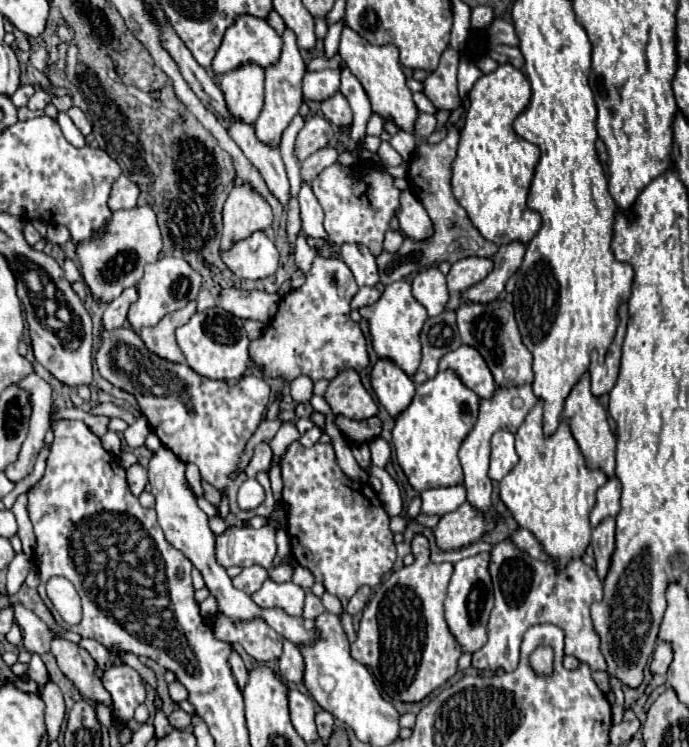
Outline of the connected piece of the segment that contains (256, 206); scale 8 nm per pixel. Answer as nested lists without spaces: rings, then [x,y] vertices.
[[[248,184],[236,186],[224,204],[224,232],[220,250],[230,248],[236,240],[246,240],[252,232],[266,232],[272,226],[272,210]]]

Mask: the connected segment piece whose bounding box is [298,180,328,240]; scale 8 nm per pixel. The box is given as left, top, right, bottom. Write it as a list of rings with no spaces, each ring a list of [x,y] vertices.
[[[302,180],[300,192],[298,192],[298,202],[300,202],[300,218],[302,218],[302,228],[304,232],[308,232],[314,238],[324,238],[328,240],[328,234],[324,232],[322,220],[324,220],[324,212],[312,192],[310,182]]]

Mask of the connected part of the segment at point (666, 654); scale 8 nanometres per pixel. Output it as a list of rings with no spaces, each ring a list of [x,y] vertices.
[[[658,642],[654,650],[654,660],[650,664],[652,674],[666,674],[670,662],[672,662],[672,646],[668,642]]]

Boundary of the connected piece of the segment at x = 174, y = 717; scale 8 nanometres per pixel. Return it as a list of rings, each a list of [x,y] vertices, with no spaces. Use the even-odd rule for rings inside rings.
[[[176,708],[176,710],[168,716],[168,720],[170,720],[170,724],[172,724],[174,728],[184,728],[184,726],[190,724],[190,714],[184,712],[182,708]]]

